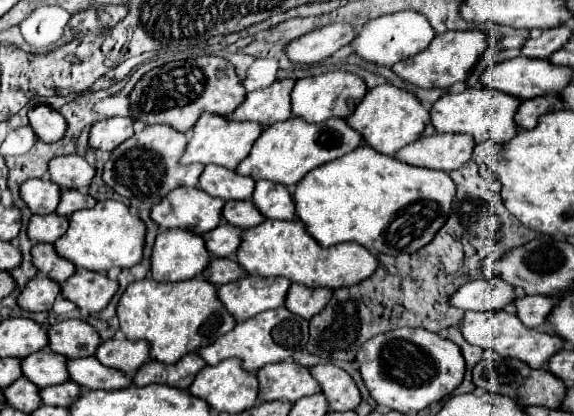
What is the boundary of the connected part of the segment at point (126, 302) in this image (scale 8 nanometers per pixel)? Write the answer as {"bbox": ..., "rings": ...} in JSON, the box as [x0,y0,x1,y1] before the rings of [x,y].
{"bbox":[116,277,236,363],"rings":[[[202,277],[180,283],[158,283],[154,279],[136,281],[122,293],[116,315],[124,337],[128,341],[148,341],[150,359],[160,363],[176,363],[186,353],[214,343],[236,325],[234,317],[218,303],[216,287]]]}

